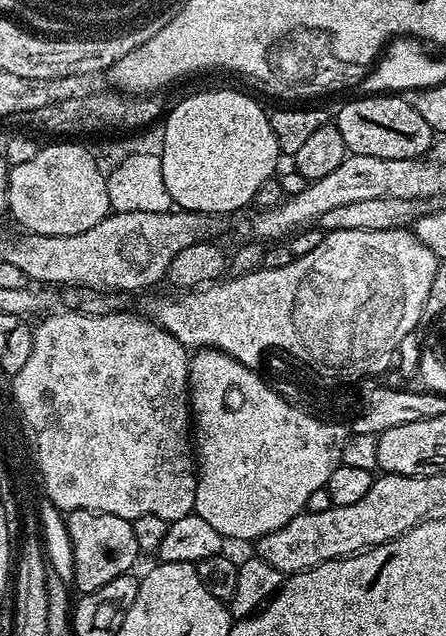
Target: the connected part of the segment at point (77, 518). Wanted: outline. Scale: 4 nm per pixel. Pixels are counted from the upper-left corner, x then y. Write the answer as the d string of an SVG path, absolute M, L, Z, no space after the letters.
M71 510L65 518L70 558L74 561L72 586L79 595L96 592L96 588L104 588L108 580L116 580L116 576L129 574L135 569L134 561L140 558L140 551L131 519L102 514L99 510Z

